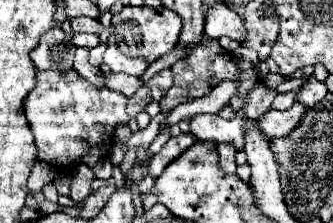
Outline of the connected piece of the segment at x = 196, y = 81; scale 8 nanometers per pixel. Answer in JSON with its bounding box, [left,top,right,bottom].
[160,35,260,113]

